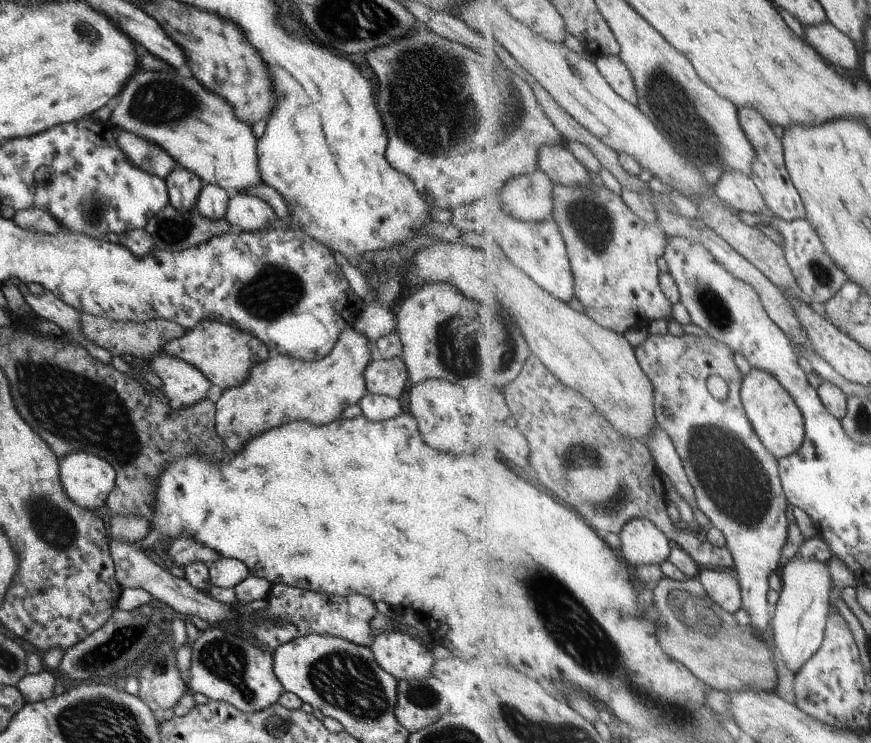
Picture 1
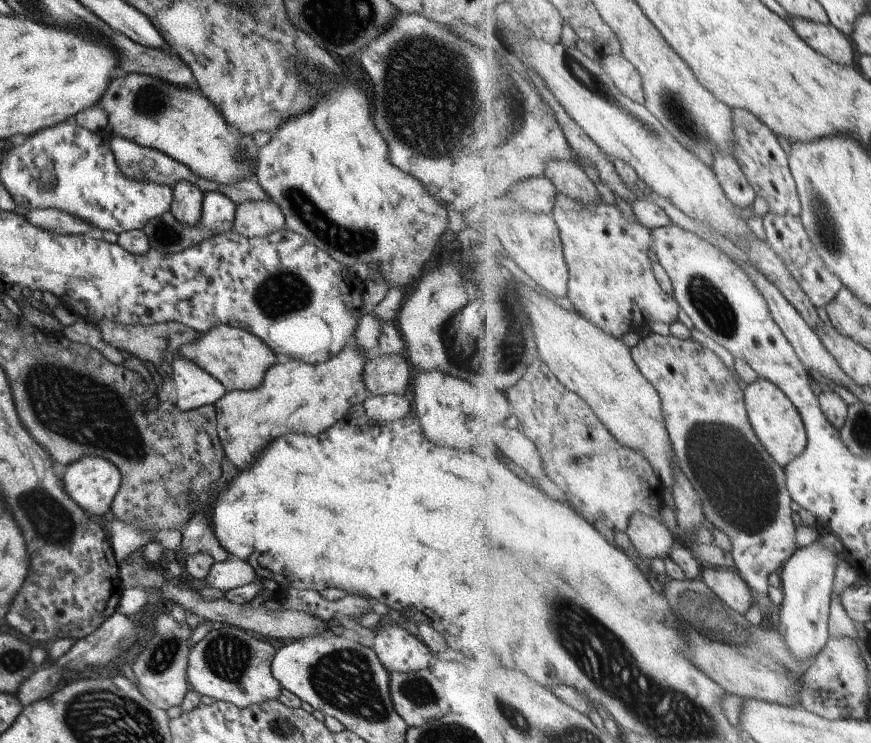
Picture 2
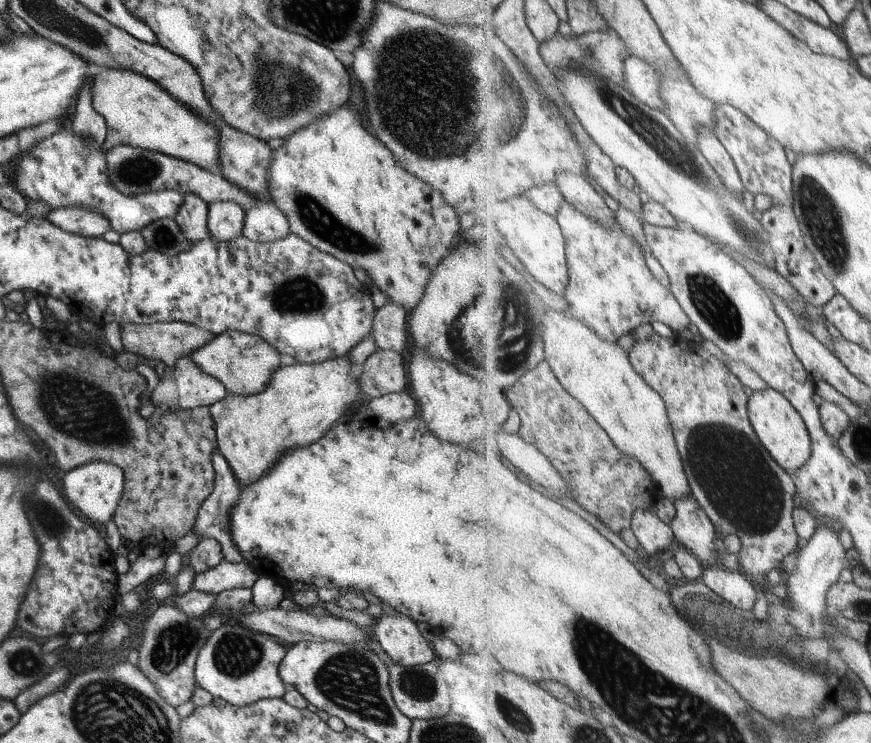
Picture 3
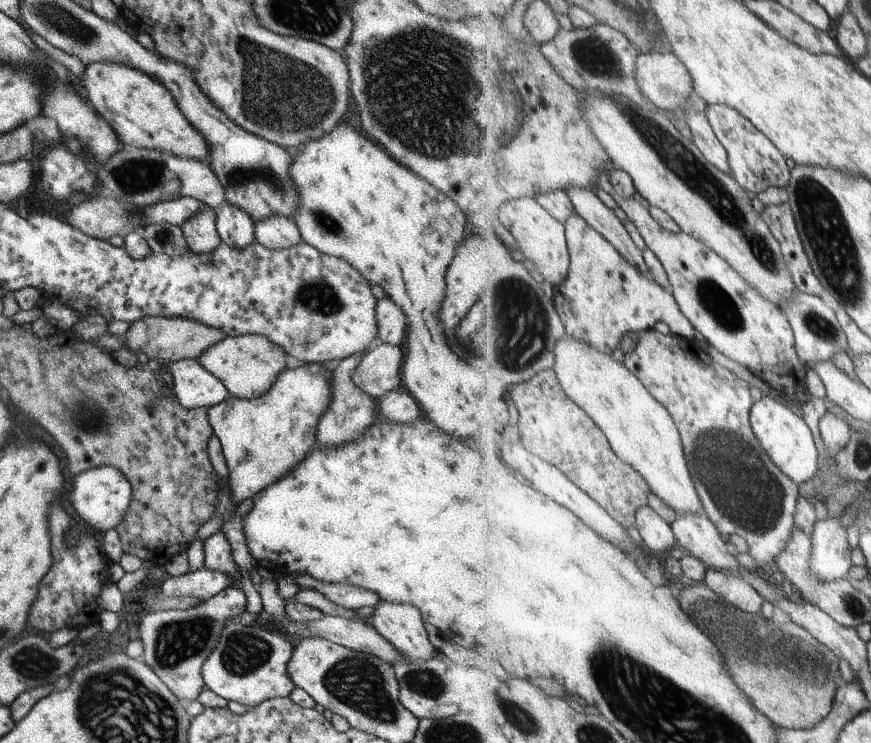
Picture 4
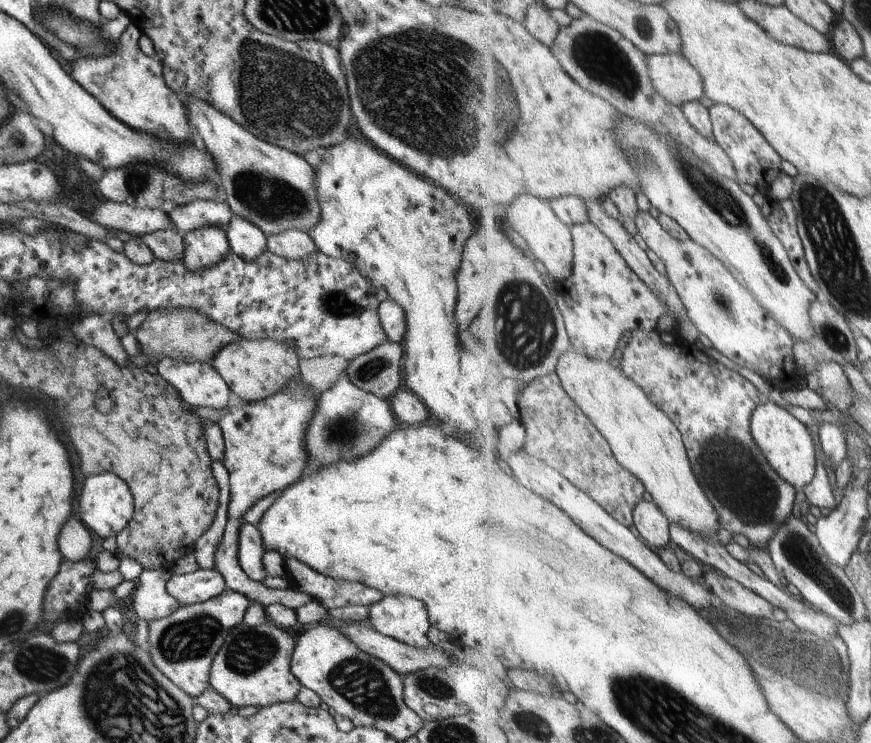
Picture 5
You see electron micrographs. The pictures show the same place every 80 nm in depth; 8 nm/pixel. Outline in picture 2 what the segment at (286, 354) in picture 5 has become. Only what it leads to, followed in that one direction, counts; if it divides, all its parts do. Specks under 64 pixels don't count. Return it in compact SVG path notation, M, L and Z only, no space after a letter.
M219 325L198 336L196 342L184 345L179 351L224 386L225 392L250 391L263 380L265 371L276 363L274 352L249 331L229 325Z

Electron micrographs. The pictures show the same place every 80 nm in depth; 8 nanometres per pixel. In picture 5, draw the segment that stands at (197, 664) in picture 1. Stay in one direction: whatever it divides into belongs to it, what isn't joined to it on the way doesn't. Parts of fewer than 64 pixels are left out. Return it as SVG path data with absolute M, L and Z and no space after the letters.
M241 622L229 629L210 666L209 686L213 687L234 707L266 707L273 703L295 700L300 682L291 674L290 658L293 638L271 622L256 626Z

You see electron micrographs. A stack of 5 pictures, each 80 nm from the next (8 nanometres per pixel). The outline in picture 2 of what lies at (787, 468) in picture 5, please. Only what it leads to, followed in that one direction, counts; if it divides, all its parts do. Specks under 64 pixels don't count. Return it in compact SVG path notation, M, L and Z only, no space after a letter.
M758 378L755 383L747 386L745 394L746 407L757 436L771 456L785 468L792 460L802 455L809 444L806 424L801 413L776 384L763 378Z

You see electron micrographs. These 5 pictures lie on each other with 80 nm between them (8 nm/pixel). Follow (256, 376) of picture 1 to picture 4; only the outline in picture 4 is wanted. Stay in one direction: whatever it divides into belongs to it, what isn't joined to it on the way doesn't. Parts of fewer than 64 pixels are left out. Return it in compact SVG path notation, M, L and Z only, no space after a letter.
M313 363L294 370L286 369L278 374L271 388L260 397L236 399L228 396L216 405L206 408L206 417L220 442L227 467L228 494L234 503L259 495L263 488L269 487L279 478L293 470L303 456L315 447L314 432L317 421L330 399L330 375L326 374L322 364Z

